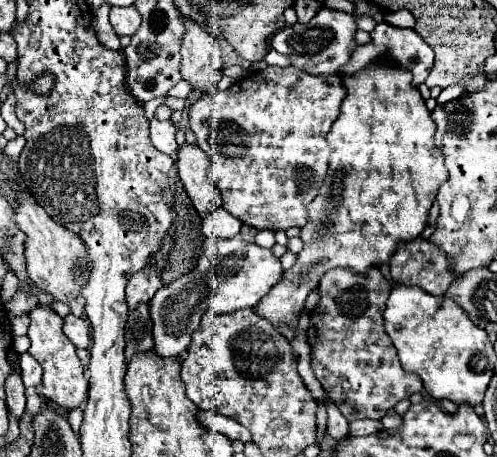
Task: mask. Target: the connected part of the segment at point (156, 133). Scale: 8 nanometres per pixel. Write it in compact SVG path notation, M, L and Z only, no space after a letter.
M152 120L150 122L150 138L152 138L152 144L154 148L158 148L160 152L168 154L168 156L176 156L176 140L174 140L174 134L176 134L176 128L170 120L166 122L160 122L160 120Z

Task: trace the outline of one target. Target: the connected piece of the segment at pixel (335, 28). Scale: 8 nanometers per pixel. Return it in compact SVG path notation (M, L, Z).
M324 6L308 24L294 24L282 28L278 34L274 34L270 46L280 54L288 56L290 64L298 70L306 70L308 74L338 74L354 52L354 32L356 24L350 14L334 12Z

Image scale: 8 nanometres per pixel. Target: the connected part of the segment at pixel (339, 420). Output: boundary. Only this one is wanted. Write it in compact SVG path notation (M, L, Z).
M326 396L326 410L328 410L328 434L334 440L342 440L344 436L348 436L348 420L340 414L338 406L334 406L334 402L330 402L328 396Z

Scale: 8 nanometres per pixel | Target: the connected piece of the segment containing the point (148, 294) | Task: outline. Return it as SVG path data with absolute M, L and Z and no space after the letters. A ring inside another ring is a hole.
M142 268L140 272L136 272L126 286L126 304L130 310L134 310L134 306L148 302L156 290L162 288L162 280L160 280L160 270L152 270L152 268Z

